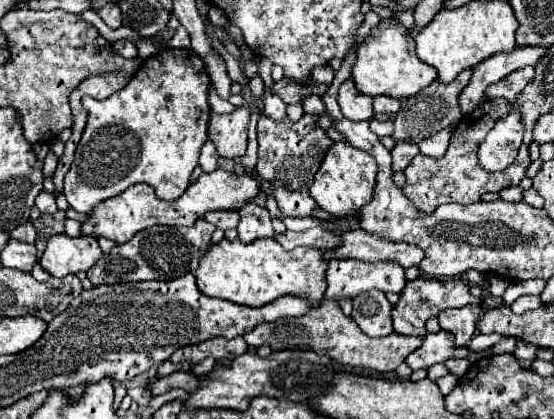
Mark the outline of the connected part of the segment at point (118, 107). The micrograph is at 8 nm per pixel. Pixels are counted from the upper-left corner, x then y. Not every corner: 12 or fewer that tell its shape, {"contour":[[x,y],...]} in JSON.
{"contour":[[160,50],[88,124],[64,178],[80,214],[150,184],[178,200],[210,78]]}

